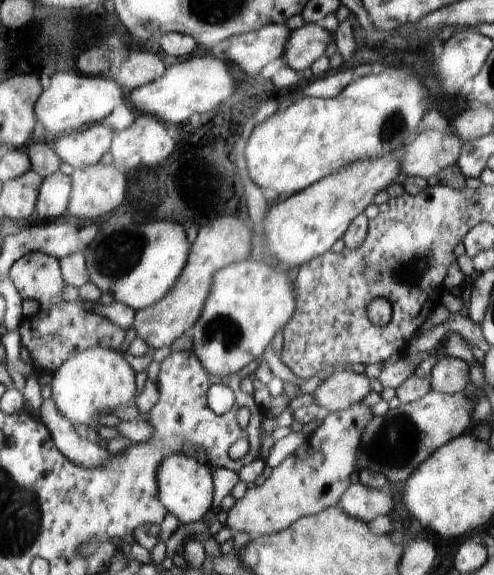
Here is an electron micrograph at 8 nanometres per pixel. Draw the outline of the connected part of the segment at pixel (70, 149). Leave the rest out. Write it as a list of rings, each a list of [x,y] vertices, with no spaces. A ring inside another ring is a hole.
[[[93,124],[93,126],[89,126],[87,130],[78,133],[72,132],[70,135],[63,134],[51,140],[51,142],[63,162],[68,162],[76,170],[99,163],[101,156],[103,156],[105,152],[110,152],[109,146],[111,146],[111,140],[113,140],[113,132],[111,132],[109,126],[105,126],[105,124]]]

